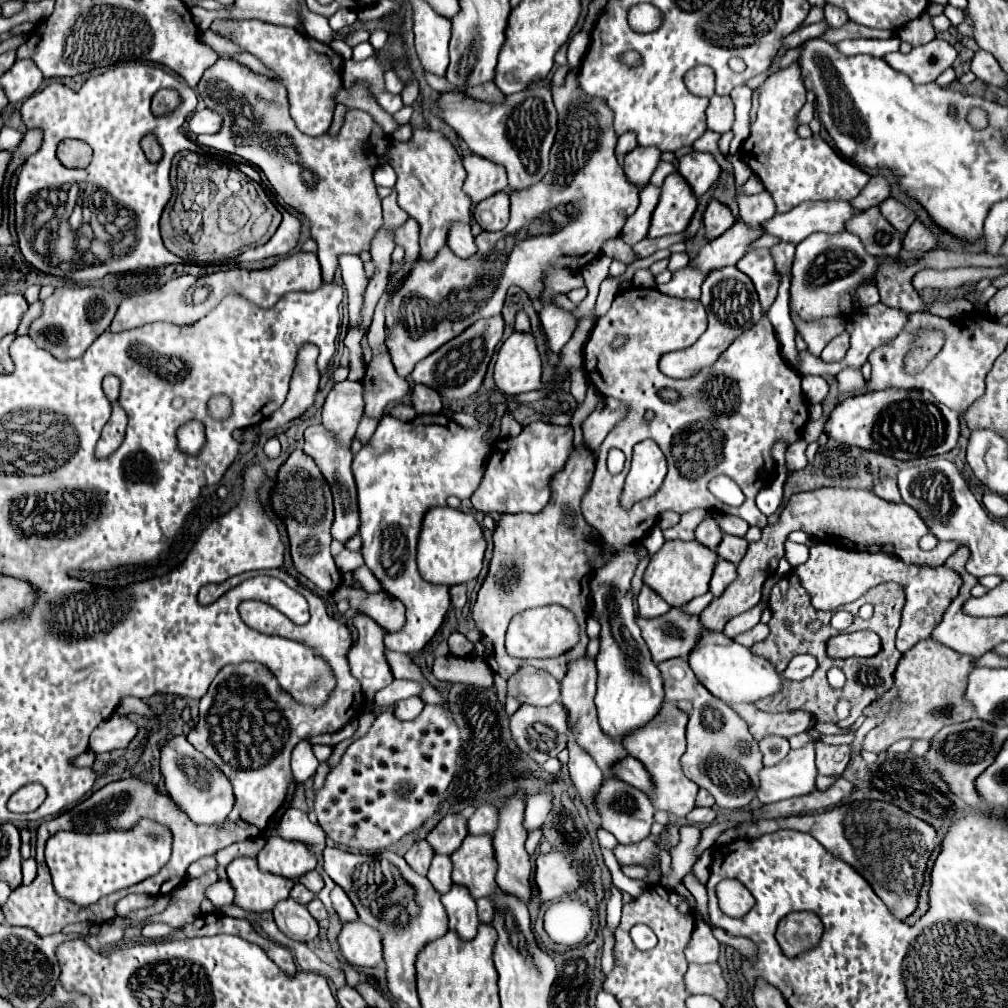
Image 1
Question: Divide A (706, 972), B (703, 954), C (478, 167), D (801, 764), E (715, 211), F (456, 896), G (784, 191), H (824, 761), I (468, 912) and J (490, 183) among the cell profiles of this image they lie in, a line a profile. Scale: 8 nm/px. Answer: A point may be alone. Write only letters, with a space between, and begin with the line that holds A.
A
B
C J
D
E
F I
G
H

